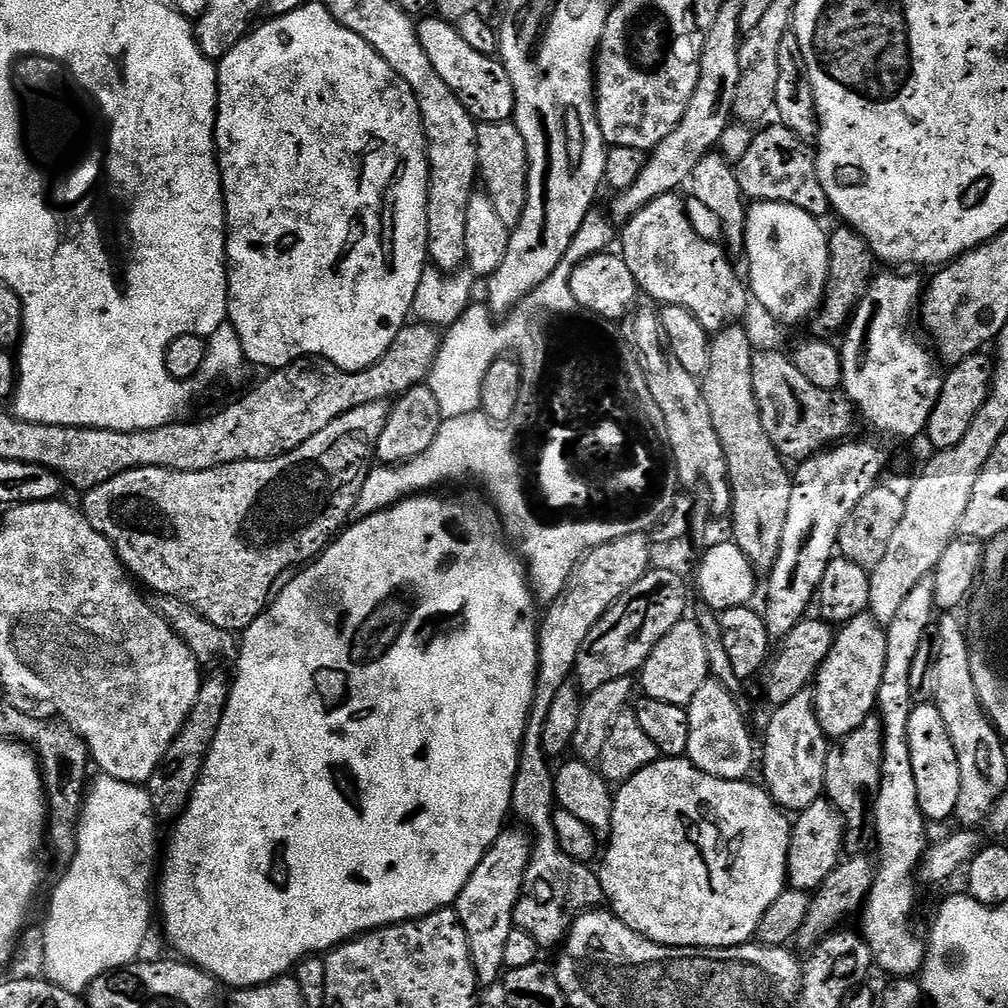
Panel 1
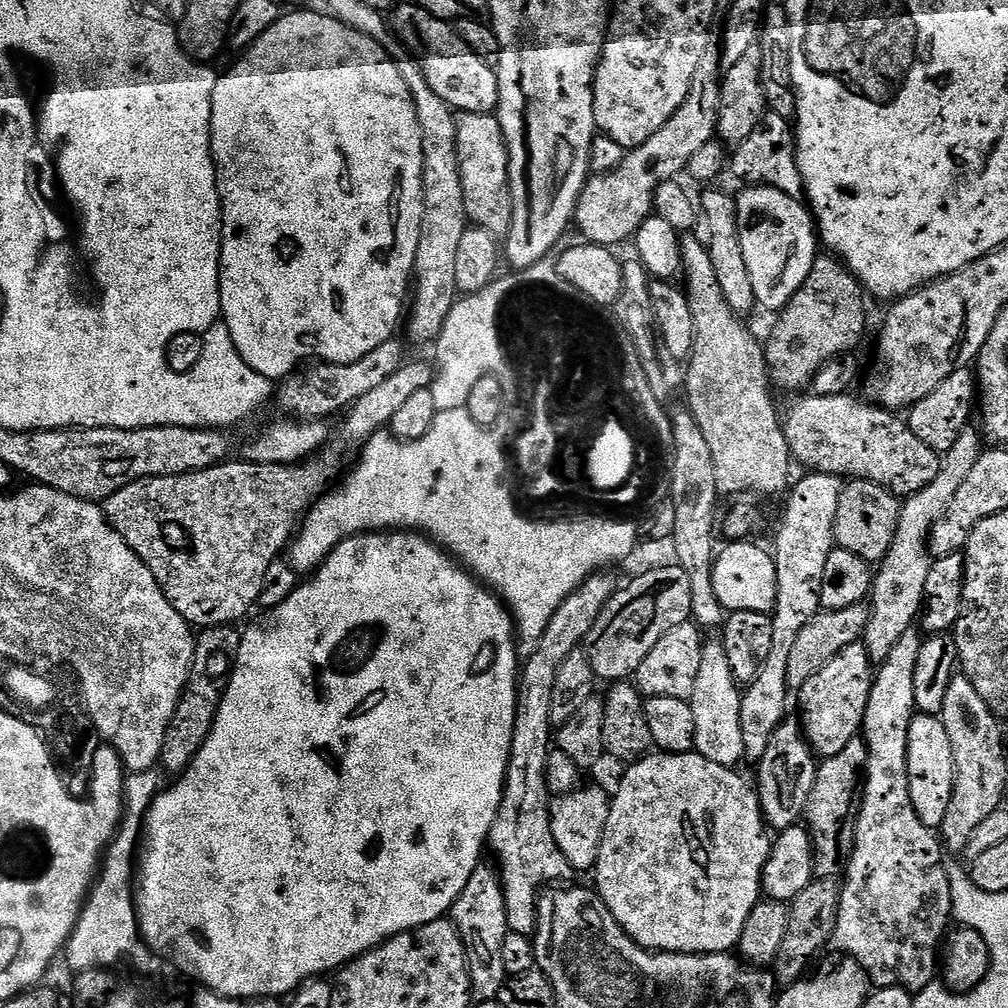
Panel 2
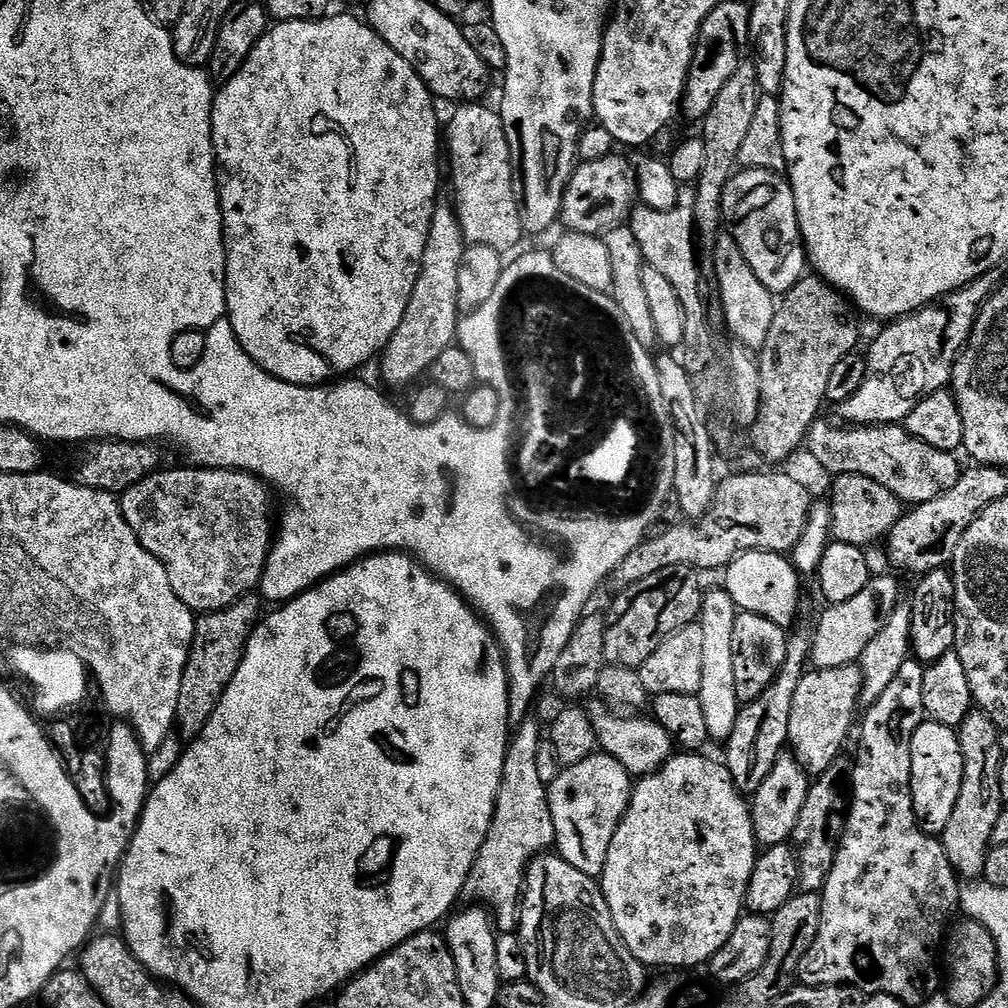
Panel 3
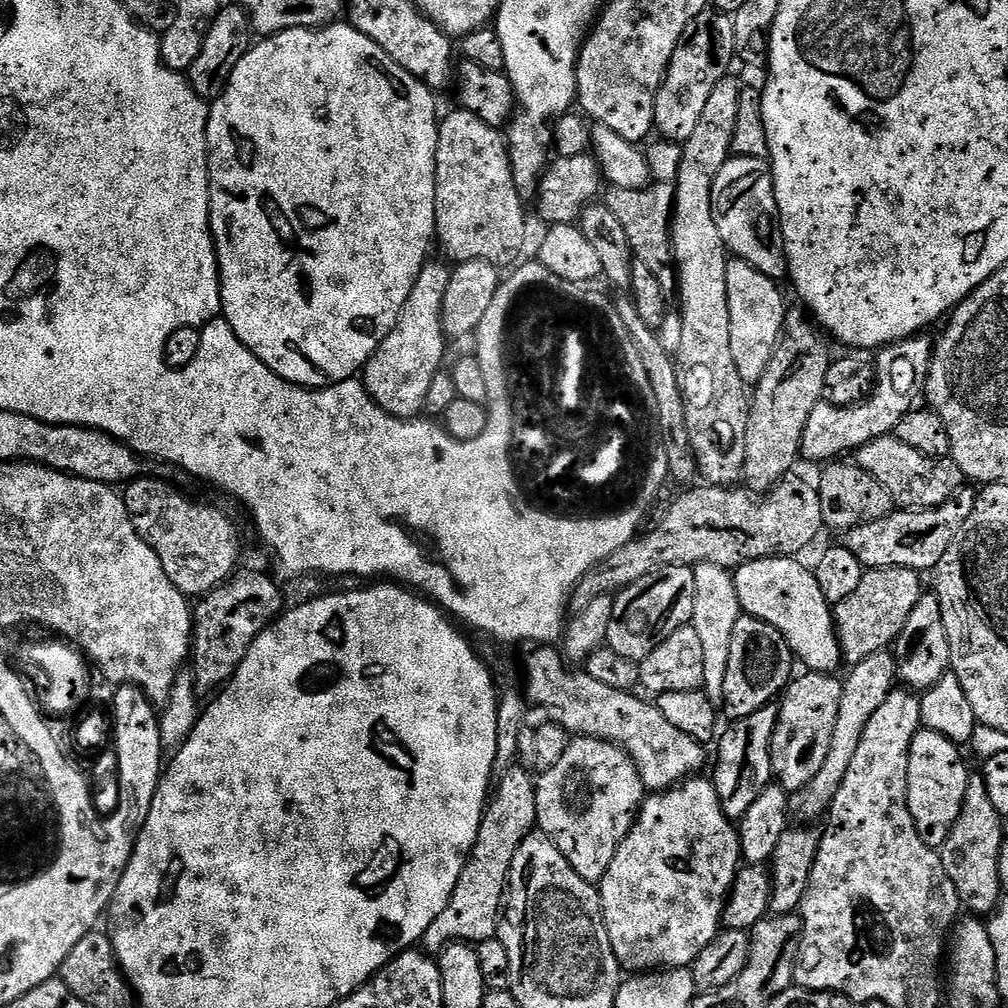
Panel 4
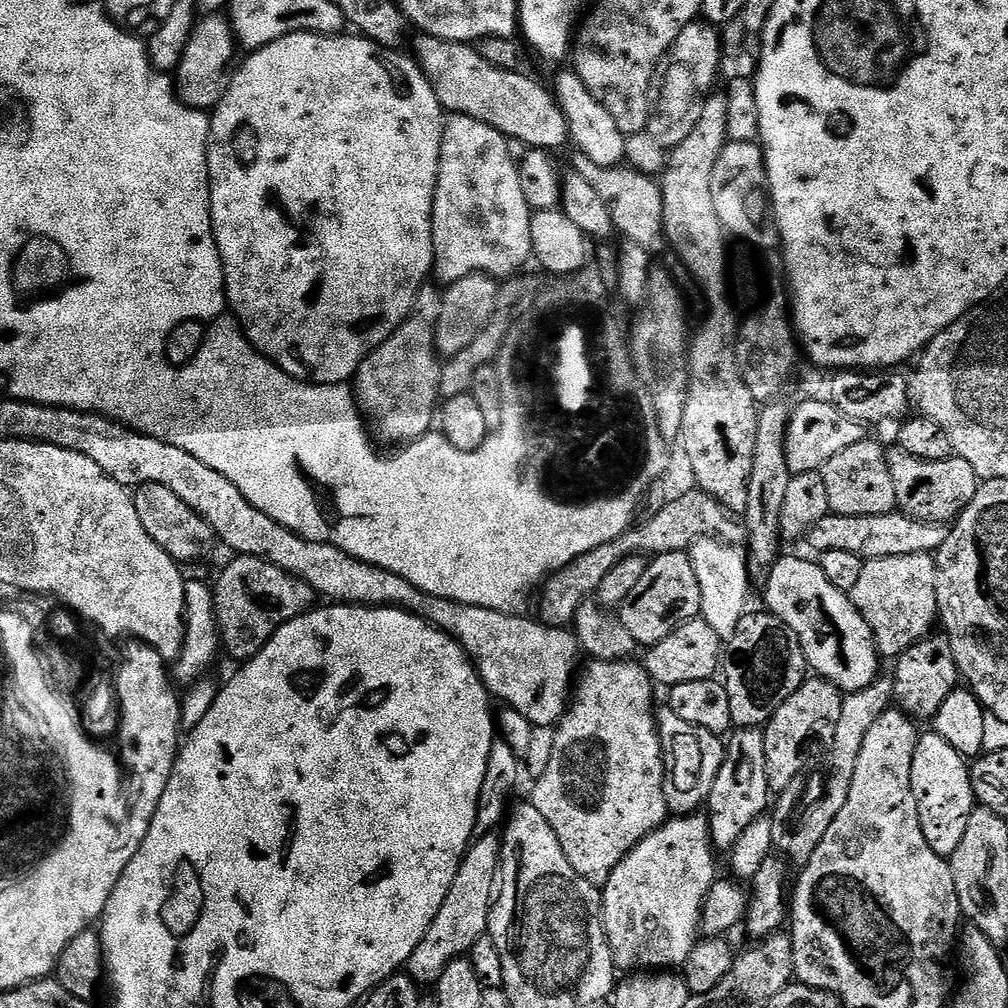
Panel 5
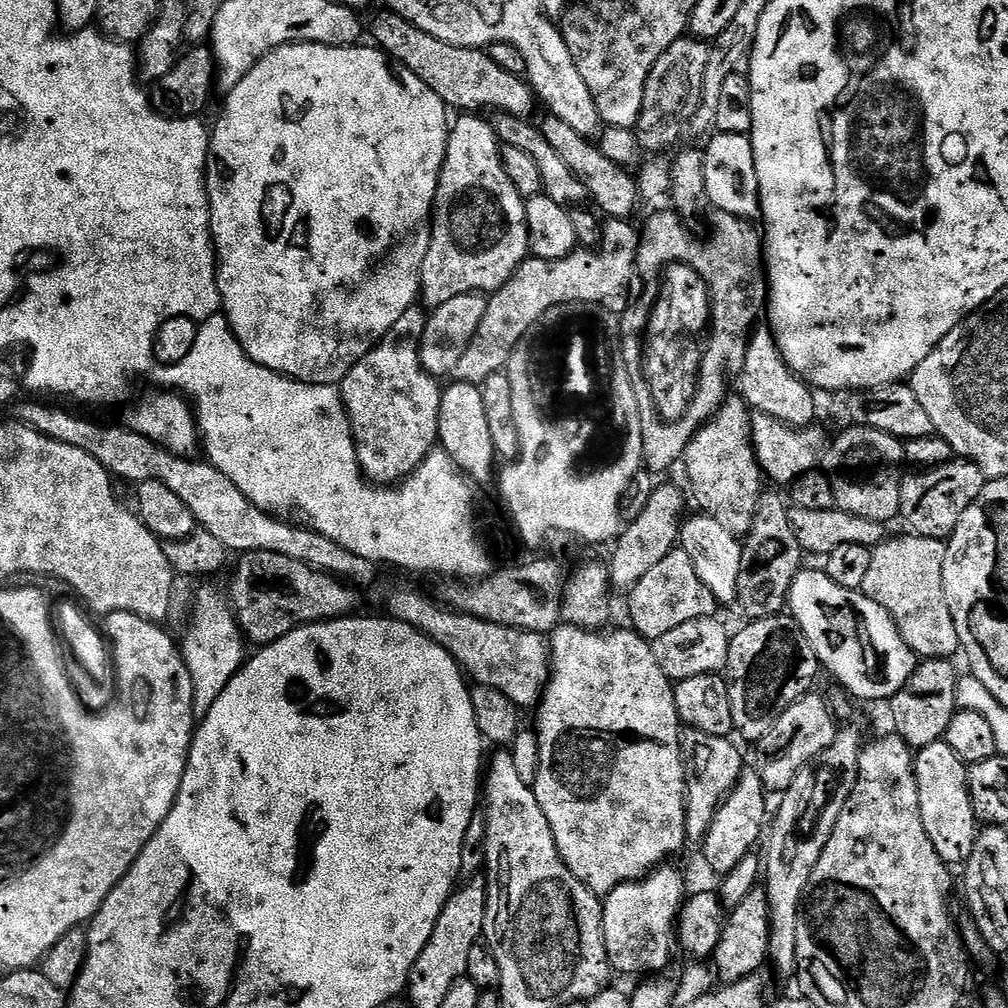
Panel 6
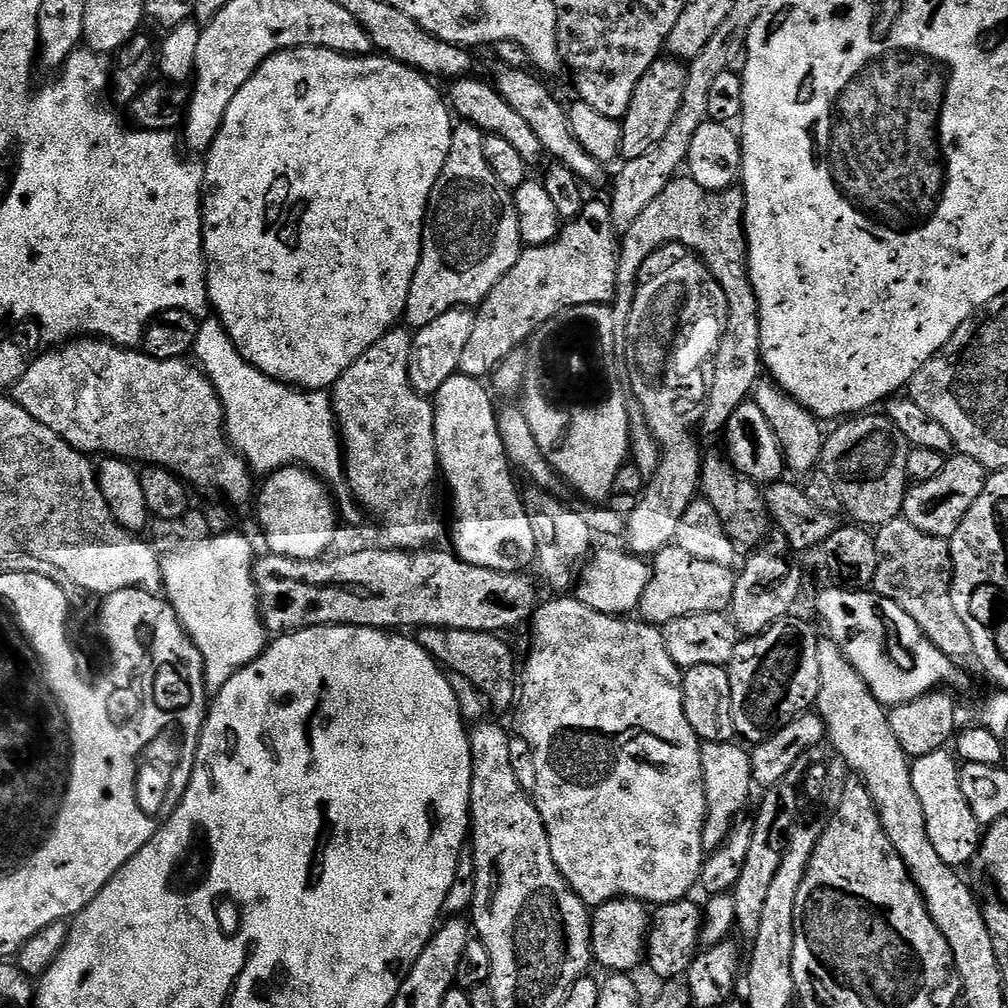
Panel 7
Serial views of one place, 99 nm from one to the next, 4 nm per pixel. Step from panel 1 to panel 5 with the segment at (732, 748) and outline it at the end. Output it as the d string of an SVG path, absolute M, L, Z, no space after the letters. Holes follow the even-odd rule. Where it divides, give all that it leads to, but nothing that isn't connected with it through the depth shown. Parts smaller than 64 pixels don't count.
M714 538L695 540L690 549L694 574L698 574L698 590L702 590L700 616L710 625L721 641L727 642L738 630L738 622L749 611L748 562L739 547L723 544Z

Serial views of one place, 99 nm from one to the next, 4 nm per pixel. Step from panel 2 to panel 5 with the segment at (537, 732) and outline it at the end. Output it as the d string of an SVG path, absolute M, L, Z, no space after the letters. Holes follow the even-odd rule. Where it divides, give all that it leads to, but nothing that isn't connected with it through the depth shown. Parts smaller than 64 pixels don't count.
M499 835L481 836L464 854L464 863L460 865L458 874L450 886L450 894L446 894L446 902L442 902L442 910L438 910L438 918L430 922L430 930L426 930L426 938L418 942L418 950L410 954L406 965L407 975L421 986L434 986L442 978L442 972L450 962L467 957L468 951L478 942L478 938L488 935L488 919L492 913L492 901L498 891L498 873L500 871Z

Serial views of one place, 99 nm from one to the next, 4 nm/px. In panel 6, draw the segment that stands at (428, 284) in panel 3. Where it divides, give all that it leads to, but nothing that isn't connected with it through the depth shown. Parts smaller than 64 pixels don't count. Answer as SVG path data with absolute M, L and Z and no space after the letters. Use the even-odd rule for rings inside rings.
M414 306L410 310L406 310L406 314L402 314L402 318L398 318L398 322L394 322L394 326L390 326L390 330L384 337L381 338L378 343L373 344L370 351L353 366L350 370L350 374L346 374L338 385L340 397L344 403L344 409L346 410L348 421L352 427L352 441L356 447L360 469L364 472L365 478L377 486L396 486L407 480L408 477L412 475L413 470L434 451L440 439L440 394L442 388L441 385L436 385L439 384L437 377L430 375L422 366L422 358L420 357L420 343L422 342L422 334L426 330L428 318L429 313L425 311L423 307Z

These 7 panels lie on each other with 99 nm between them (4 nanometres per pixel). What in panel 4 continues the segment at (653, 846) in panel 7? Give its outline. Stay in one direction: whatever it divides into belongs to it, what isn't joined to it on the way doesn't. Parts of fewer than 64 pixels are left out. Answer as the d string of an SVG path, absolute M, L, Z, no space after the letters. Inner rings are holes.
M576 736L569 739L566 754L562 754L561 760L555 766L543 769L539 775L536 780L536 820L539 831L546 833L556 843L558 850L562 850L579 876L599 885L606 870L610 870L610 862L614 862L618 846L635 824L640 805L646 799L646 789L635 760L624 748L610 740Z

